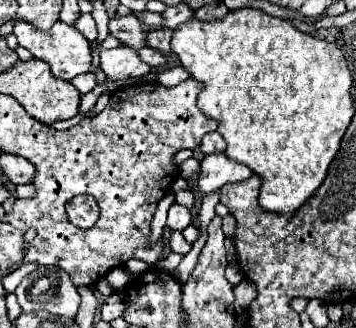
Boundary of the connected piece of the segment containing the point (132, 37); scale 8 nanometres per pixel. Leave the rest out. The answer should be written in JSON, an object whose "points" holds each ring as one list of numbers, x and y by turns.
{"points":[[117,16,113,20,109,20,109,32,113,36,117,36,121,40,121,44,129,46,129,48,141,48,145,46,145,32,143,32,143,24,137,20,137,16]]}

